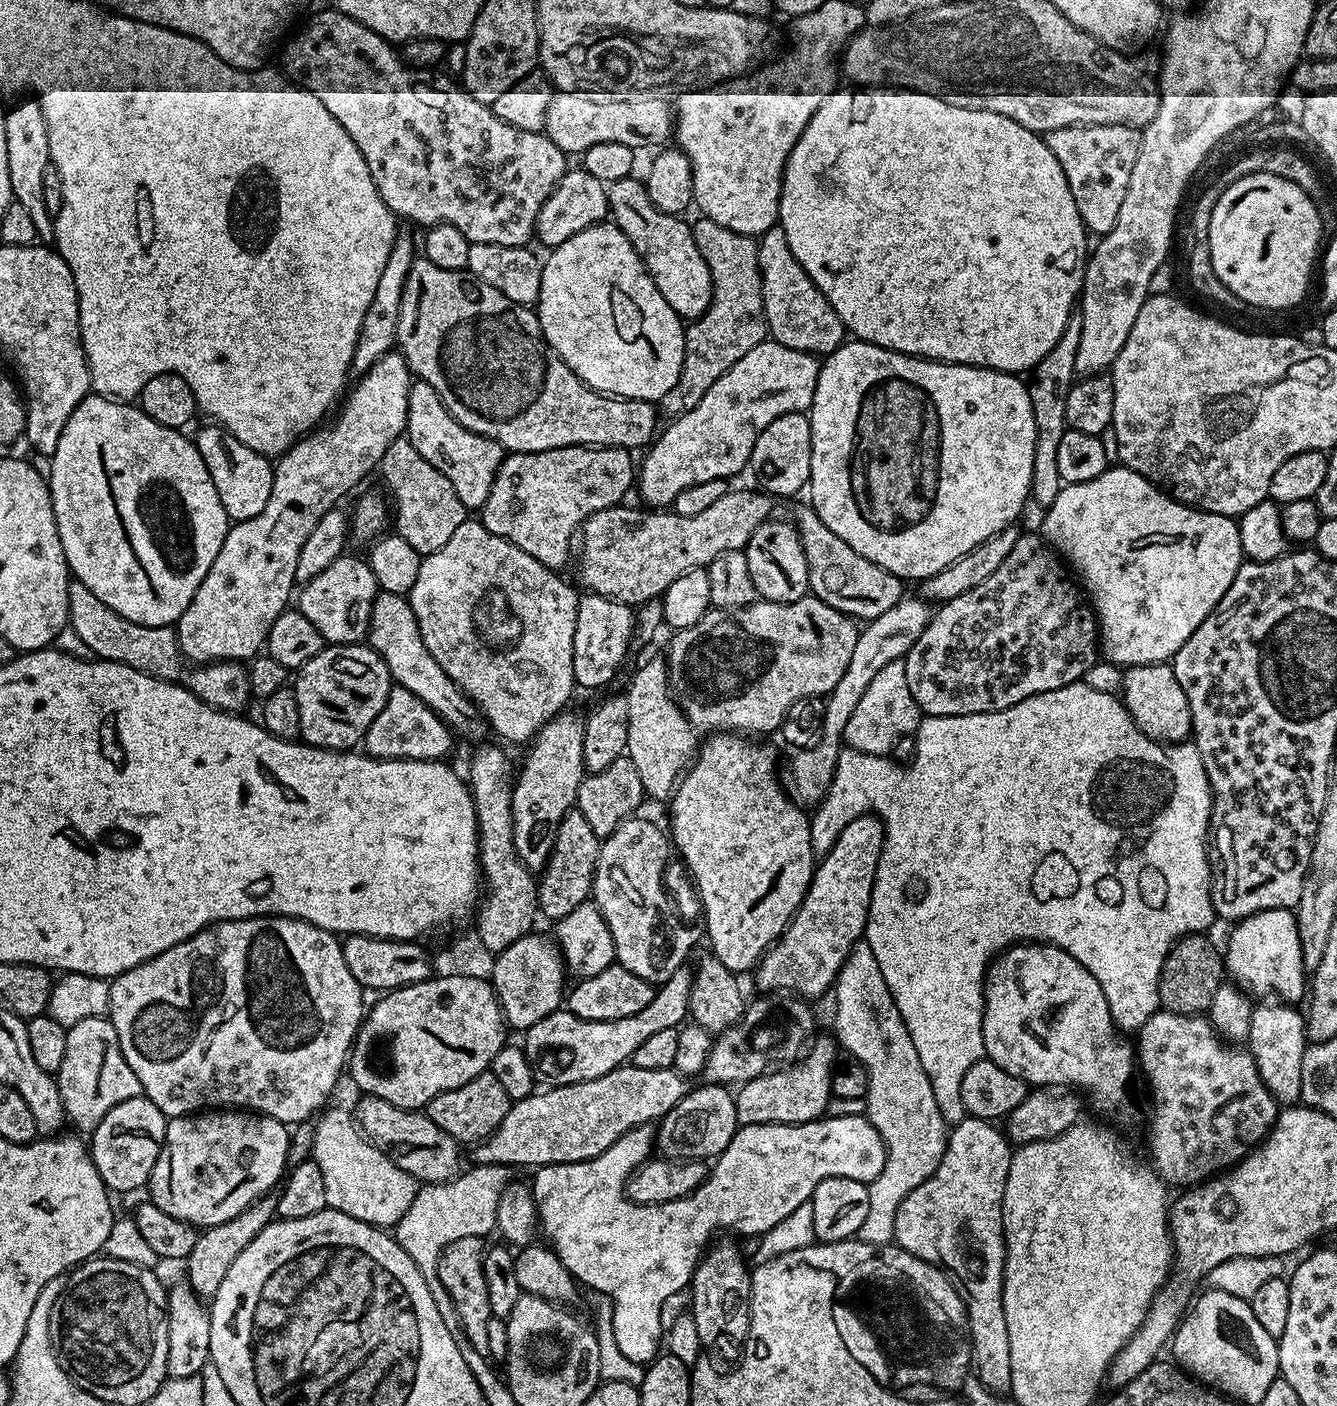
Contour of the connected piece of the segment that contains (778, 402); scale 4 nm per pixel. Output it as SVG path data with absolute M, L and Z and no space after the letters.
M771 338L738 358L738 362L706 390L698 406L681 411L681 416L653 439L644 465L638 468L638 488L640 484L643 503L660 510L675 505L678 494L682 494L686 486L728 480L743 468L745 471L758 434L762 434L774 418L791 412L807 413L811 409L820 366L821 361L811 352L782 346Z

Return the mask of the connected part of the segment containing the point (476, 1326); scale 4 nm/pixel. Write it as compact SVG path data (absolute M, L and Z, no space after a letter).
M467 1236L450 1242L442 1250L438 1258L438 1278L442 1286L446 1286L446 1294L450 1294L450 1302L458 1310L458 1318L462 1329L463 1339L478 1350L478 1354L488 1356L490 1350L487 1337L487 1327L493 1314L490 1310L490 1294L486 1291L486 1274L484 1273L484 1254L486 1251L485 1241L478 1236Z

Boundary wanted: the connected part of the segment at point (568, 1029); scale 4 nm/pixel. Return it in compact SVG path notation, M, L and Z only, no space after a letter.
M688 966L674 970L674 974L670 974L670 978L666 978L666 982L656 988L656 993L654 998L650 998L650 1003L643 1010L638 1010L638 1014L630 1014L630 1018L583 1020L567 1010L551 1012L546 1018L542 1018L542 1022L538 1022L533 1028L523 1033L522 1047L530 1066L537 1077L544 1079L545 1076L548 1079L547 1083L555 1086L602 1078L610 1074L610 1070L627 1065L631 1061L634 1050L638 1050L642 1042L648 1041L652 1035L659 1034L661 1030L679 1029L689 1019L688 1007L693 975L693 969Z

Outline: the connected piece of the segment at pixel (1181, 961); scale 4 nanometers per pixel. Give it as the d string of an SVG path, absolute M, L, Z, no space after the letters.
M1204 934L1183 936L1173 944L1166 962L1160 971L1158 994L1163 1011L1187 1016L1199 1016L1207 1013L1214 994L1218 994L1220 985L1225 983L1226 969L1221 949L1216 949Z

